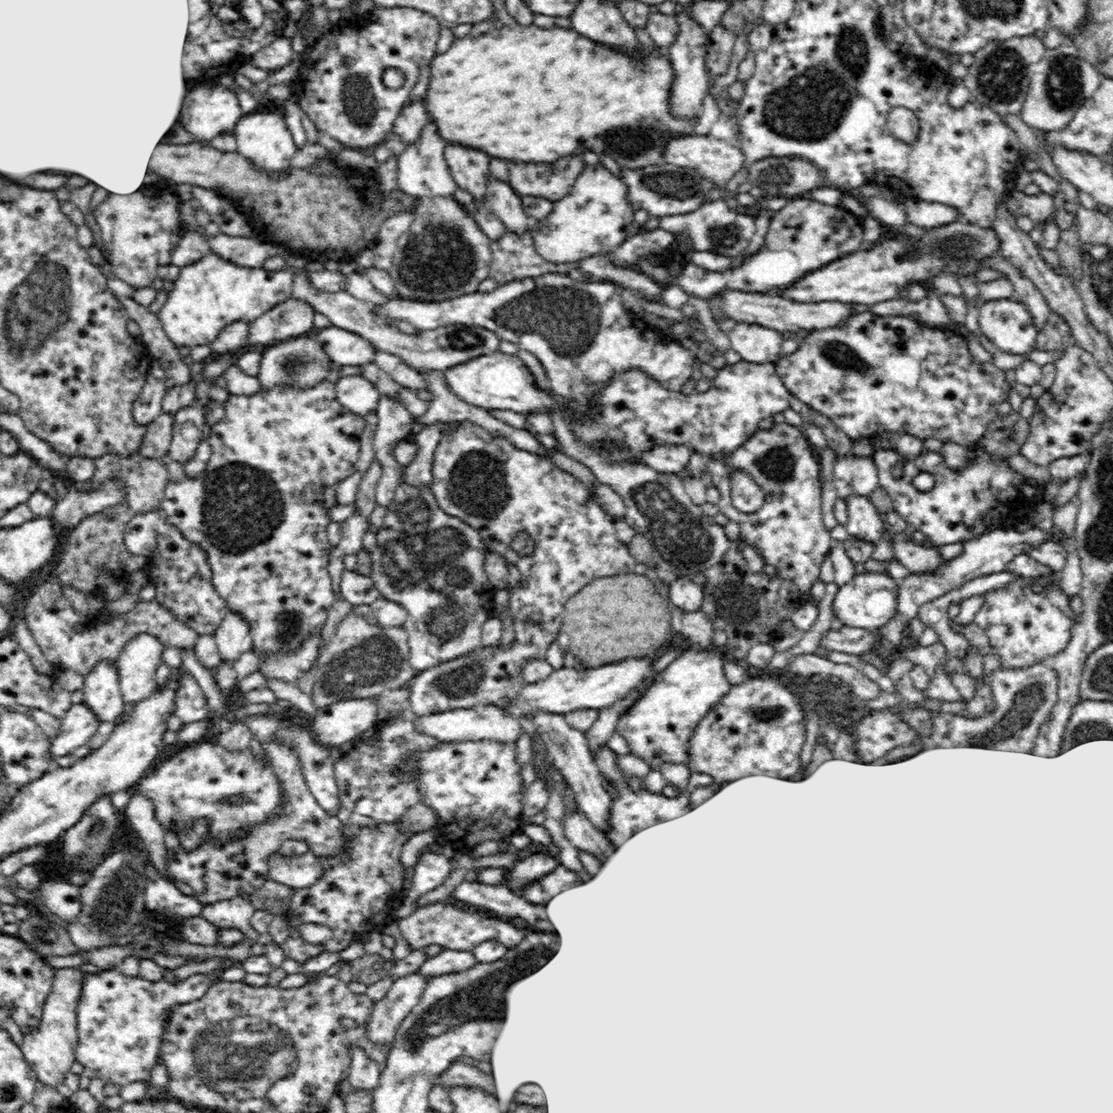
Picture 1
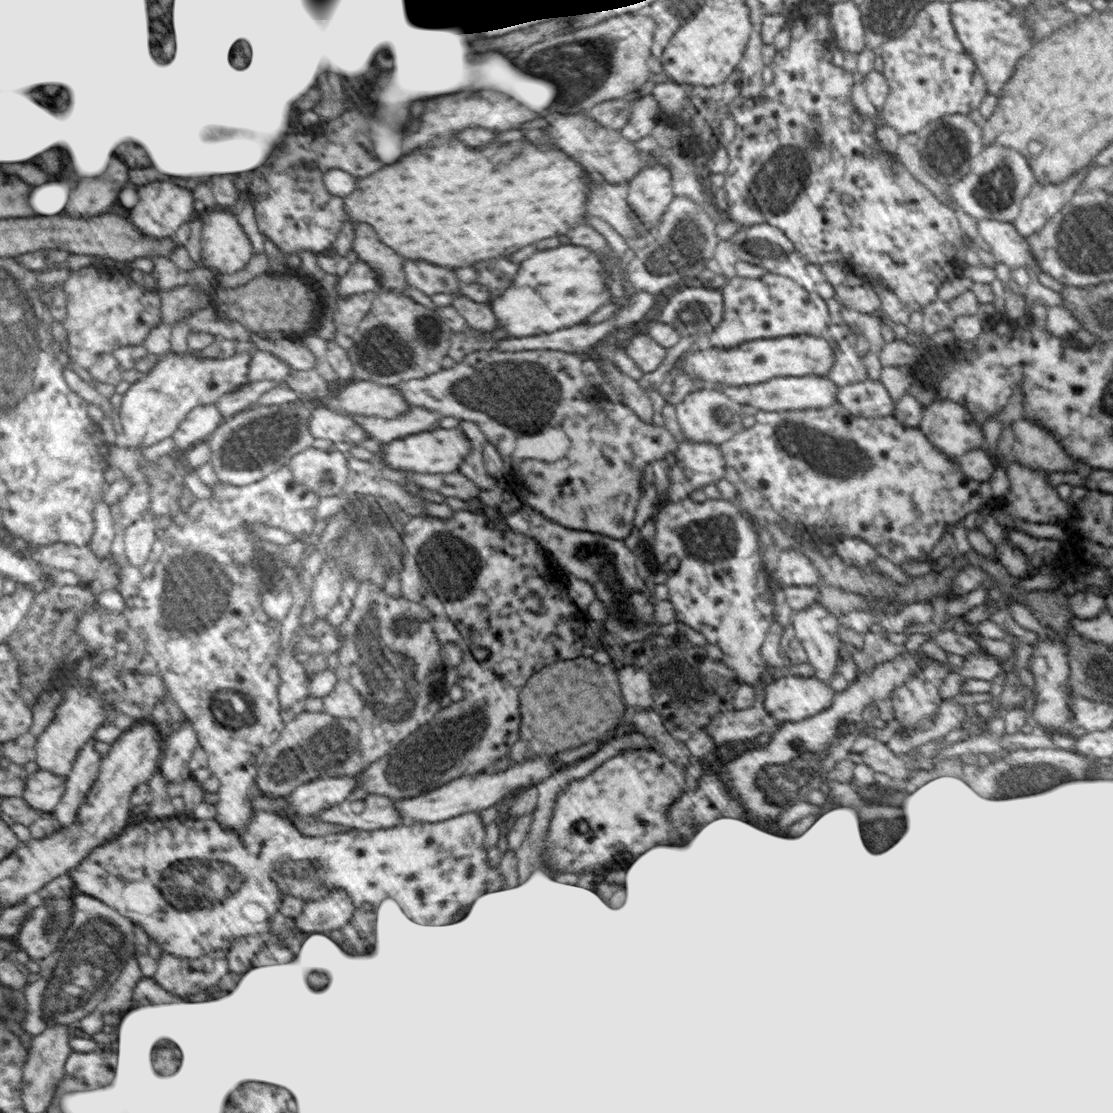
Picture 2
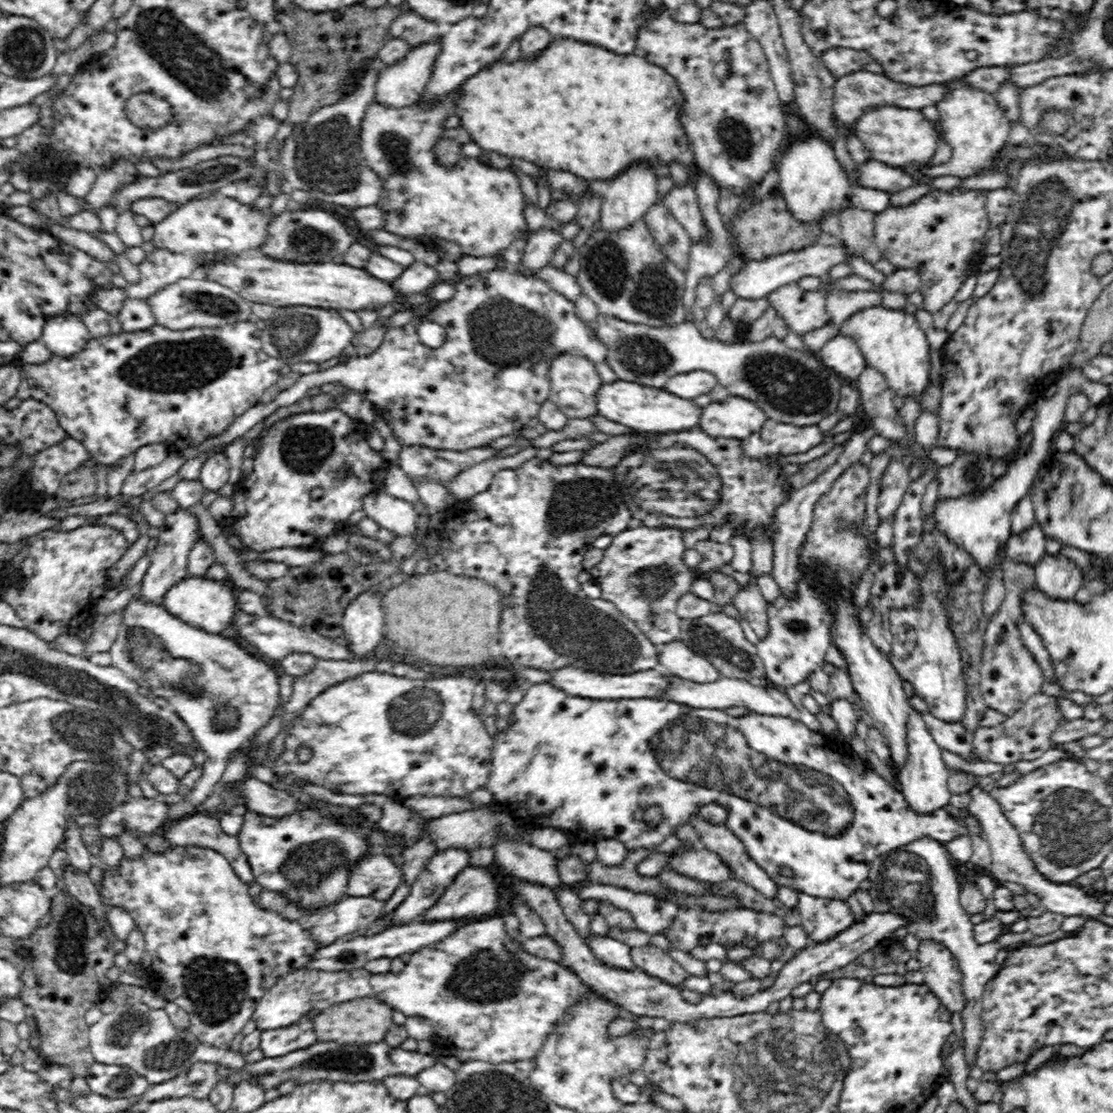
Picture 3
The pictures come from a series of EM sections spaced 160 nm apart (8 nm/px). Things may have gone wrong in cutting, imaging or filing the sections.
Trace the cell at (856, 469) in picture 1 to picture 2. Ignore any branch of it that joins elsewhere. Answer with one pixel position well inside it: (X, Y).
(794, 568)

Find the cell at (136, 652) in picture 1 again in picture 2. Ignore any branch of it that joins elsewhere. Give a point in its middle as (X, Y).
(85, 768)

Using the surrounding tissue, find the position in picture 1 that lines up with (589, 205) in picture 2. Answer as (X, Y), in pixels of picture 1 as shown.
(623, 125)

